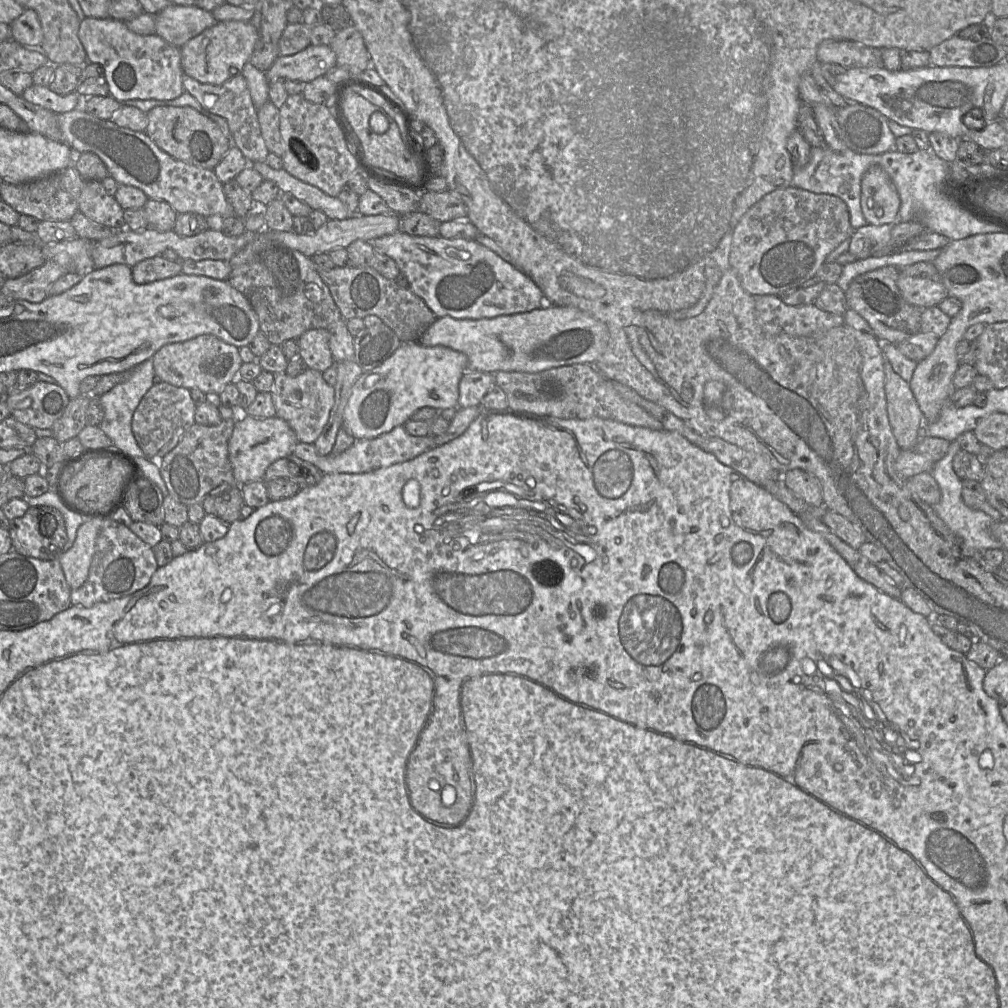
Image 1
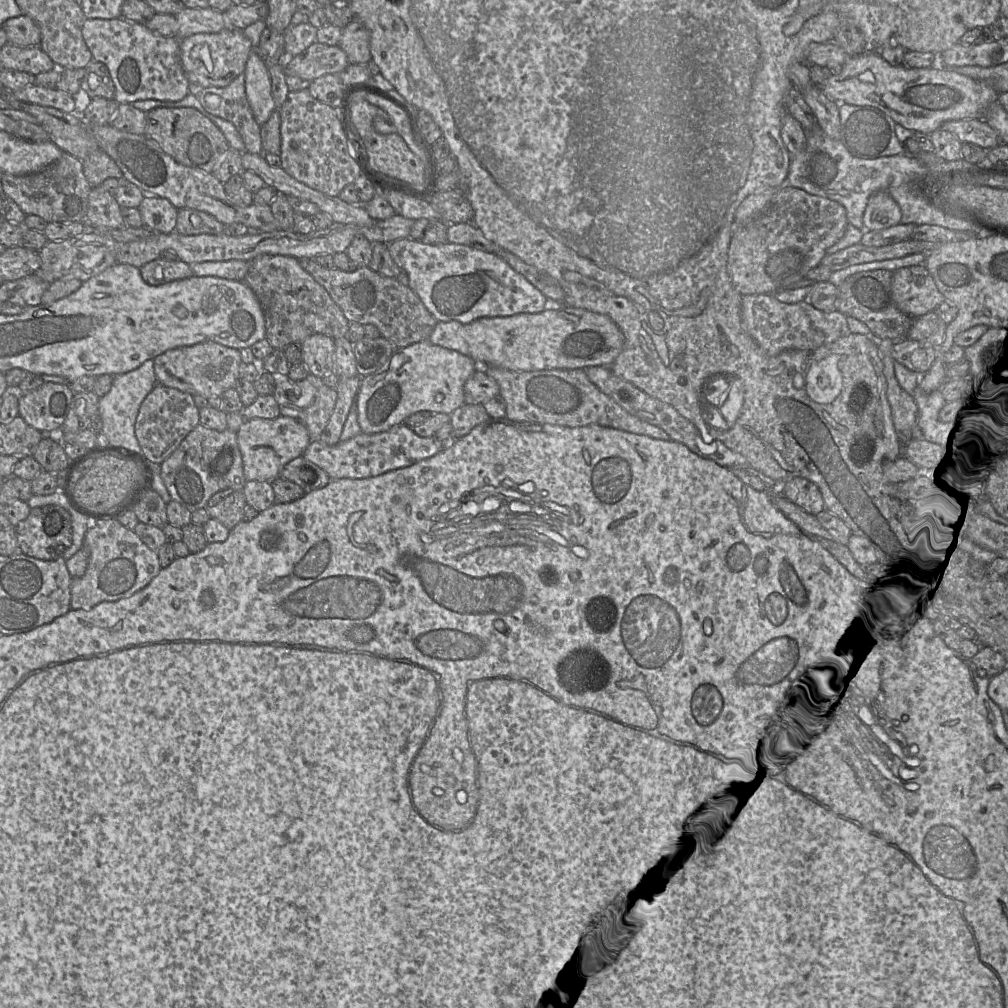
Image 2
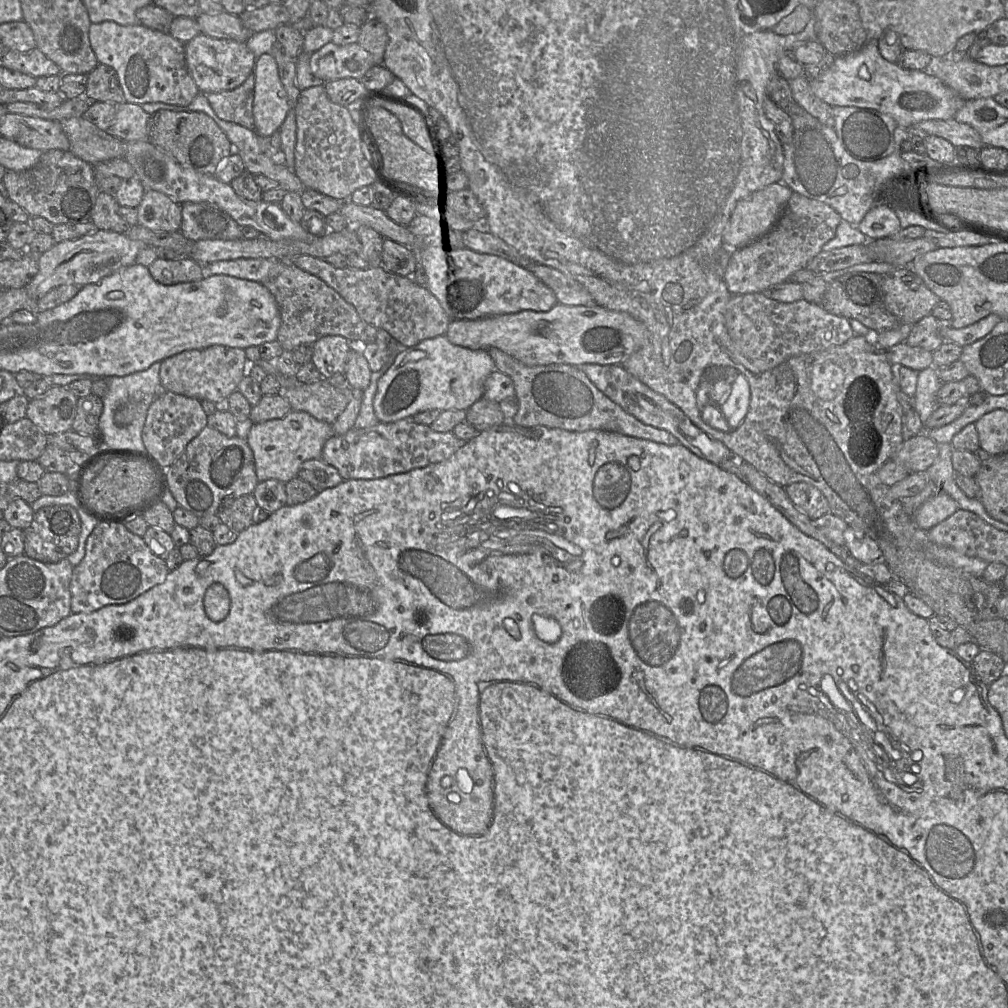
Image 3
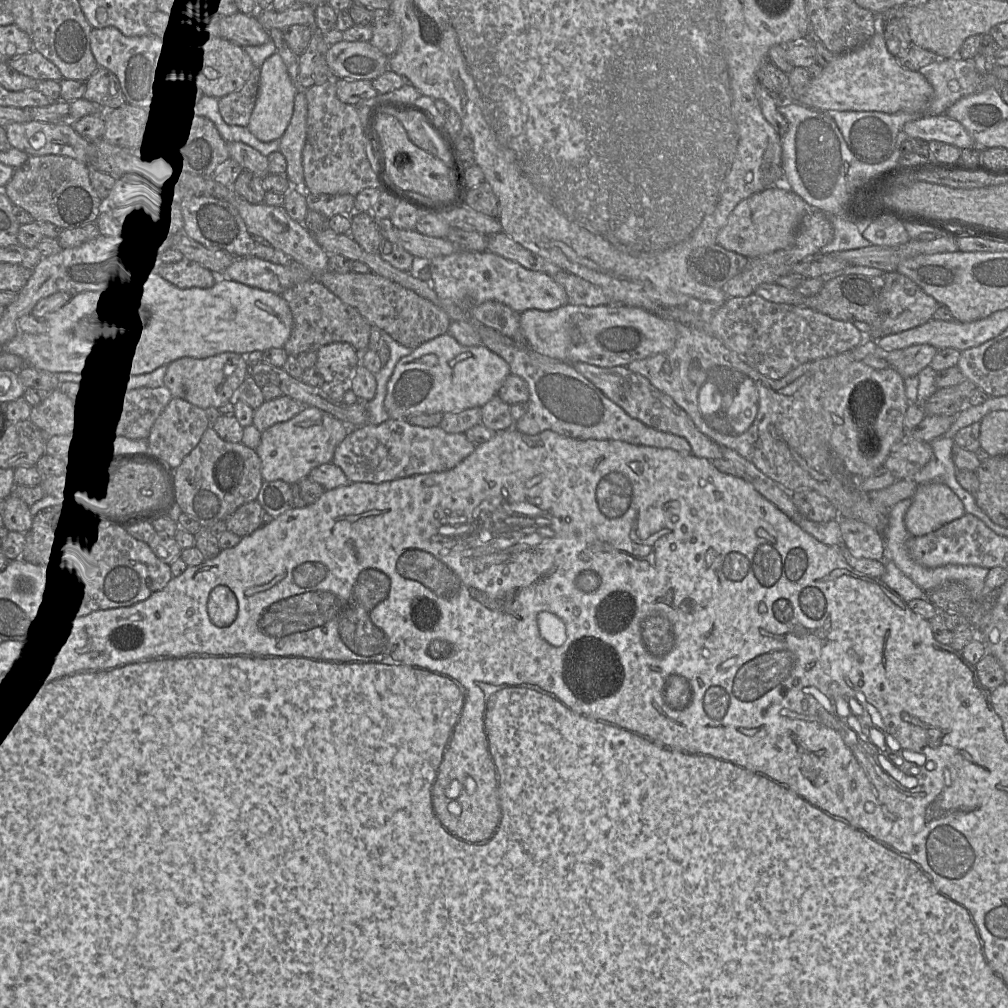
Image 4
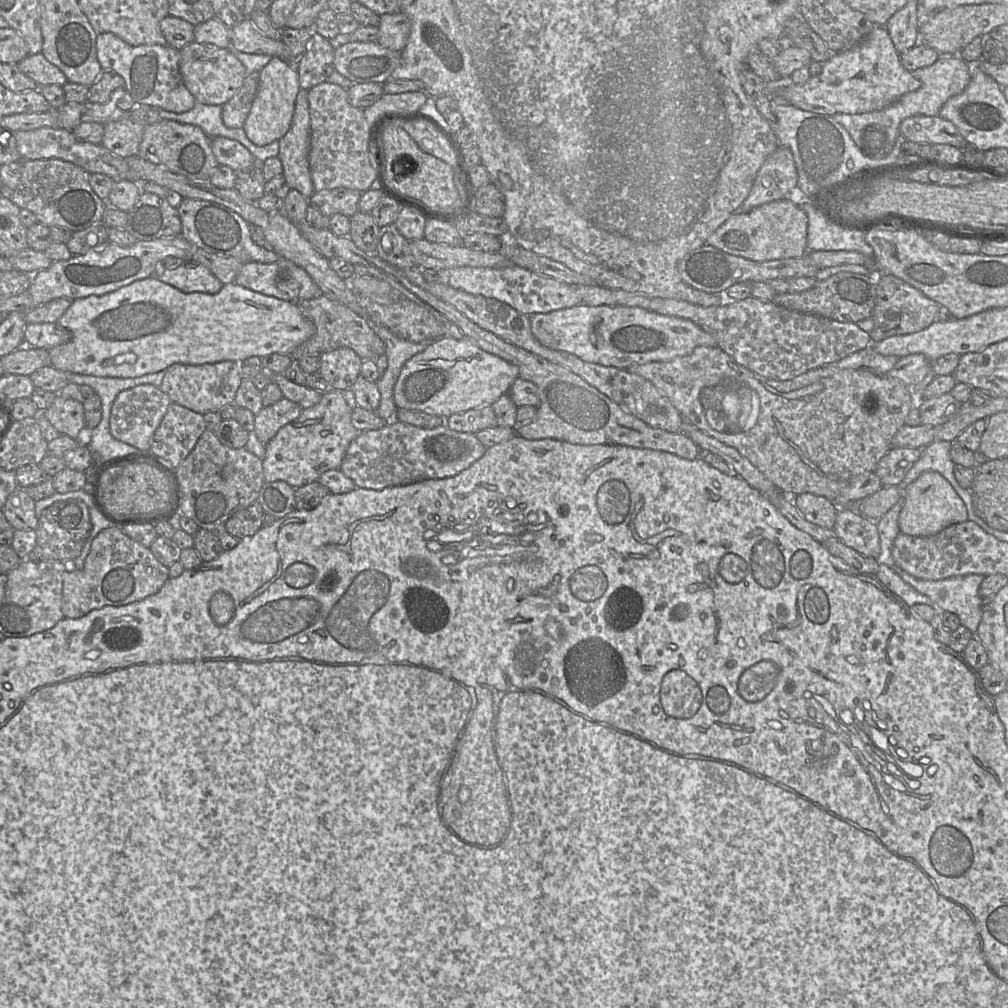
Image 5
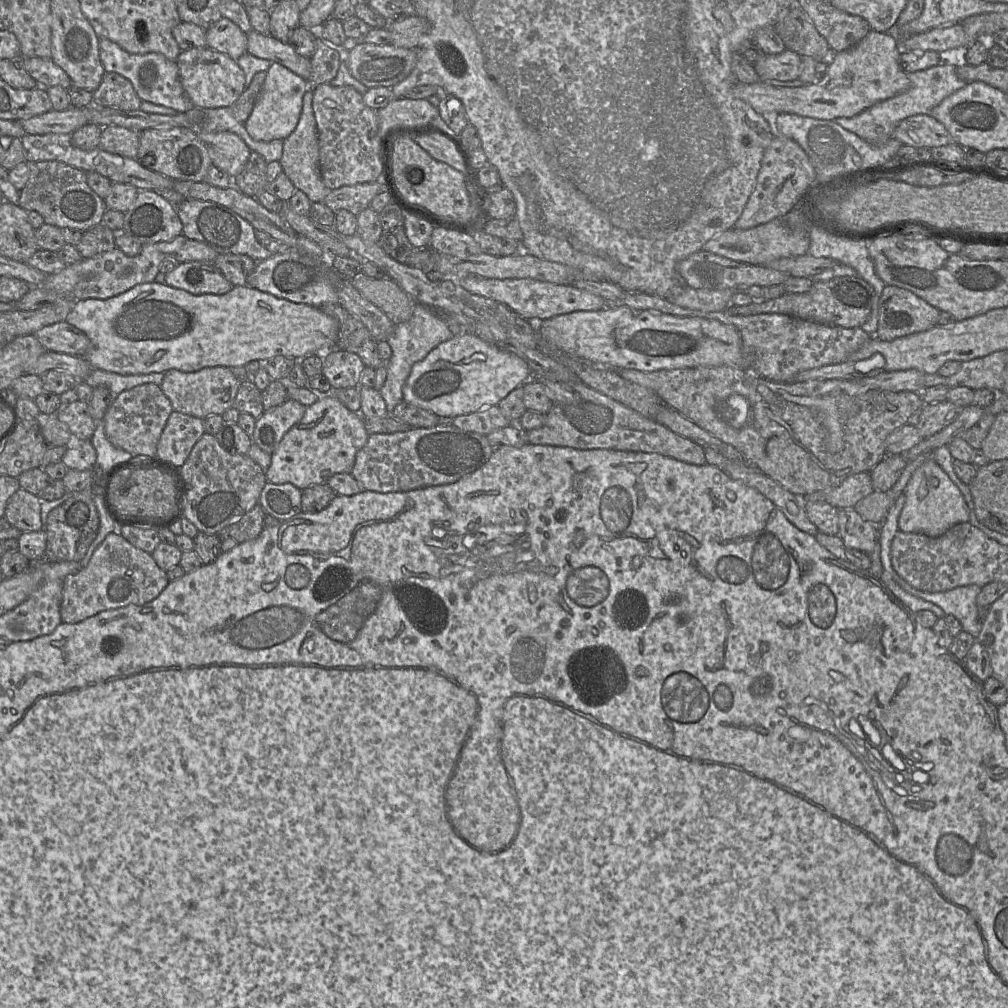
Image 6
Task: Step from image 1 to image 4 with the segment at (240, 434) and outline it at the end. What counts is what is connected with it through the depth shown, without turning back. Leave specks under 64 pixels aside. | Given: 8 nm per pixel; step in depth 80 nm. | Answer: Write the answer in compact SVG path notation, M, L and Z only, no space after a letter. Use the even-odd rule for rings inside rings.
M304 407L290 420L272 425L261 433L261 441L255 450L261 460L263 480L282 480L292 485L308 477L314 468L332 462L337 445L351 429L338 418L316 407Z

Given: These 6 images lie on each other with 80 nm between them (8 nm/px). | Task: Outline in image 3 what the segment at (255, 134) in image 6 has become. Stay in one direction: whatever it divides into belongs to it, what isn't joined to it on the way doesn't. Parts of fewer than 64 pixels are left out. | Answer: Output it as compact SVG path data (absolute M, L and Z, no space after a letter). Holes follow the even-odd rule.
M271 53L256 58L253 73L254 131L260 136L269 137L280 129L290 109L290 102Z

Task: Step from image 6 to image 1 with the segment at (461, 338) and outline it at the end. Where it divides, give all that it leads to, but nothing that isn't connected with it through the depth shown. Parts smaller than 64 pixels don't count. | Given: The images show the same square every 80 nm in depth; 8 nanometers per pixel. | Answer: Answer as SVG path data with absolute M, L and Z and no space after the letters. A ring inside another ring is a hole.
M403 342L381 365L359 377L345 406L341 428L356 440L369 440L403 426L420 408L456 410L459 382L467 367L466 355L451 348Z

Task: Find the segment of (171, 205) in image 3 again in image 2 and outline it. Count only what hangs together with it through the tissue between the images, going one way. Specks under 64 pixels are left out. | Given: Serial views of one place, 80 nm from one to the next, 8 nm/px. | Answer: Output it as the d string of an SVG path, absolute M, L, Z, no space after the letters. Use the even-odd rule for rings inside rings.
M147 194L137 208L145 228L164 234L175 231L178 209L166 198Z

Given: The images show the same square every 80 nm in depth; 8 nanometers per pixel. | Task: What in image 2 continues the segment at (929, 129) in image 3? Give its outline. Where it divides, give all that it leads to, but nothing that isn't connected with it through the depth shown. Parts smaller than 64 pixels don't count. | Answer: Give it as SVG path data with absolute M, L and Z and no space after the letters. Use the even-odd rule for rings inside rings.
M983 119L950 120L940 128L954 134L962 143L972 143L984 149L1002 143L999 134Z

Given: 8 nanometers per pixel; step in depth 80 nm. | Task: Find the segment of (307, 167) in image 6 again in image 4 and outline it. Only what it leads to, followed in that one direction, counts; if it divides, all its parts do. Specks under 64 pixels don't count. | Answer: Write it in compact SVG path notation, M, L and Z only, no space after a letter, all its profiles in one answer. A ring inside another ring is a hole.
M299 90L295 95L293 114L279 139L279 151L286 160L285 177L292 187L305 193L302 152L307 137L307 100L304 91Z

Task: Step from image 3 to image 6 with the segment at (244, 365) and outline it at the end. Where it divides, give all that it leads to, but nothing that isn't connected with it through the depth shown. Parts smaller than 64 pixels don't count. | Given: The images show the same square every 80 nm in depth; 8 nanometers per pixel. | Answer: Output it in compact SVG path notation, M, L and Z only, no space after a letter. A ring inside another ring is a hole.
M225 366L206 367L195 372L170 369L164 373L162 392L171 401L174 411L205 419L209 415L222 415L233 407L240 382Z

